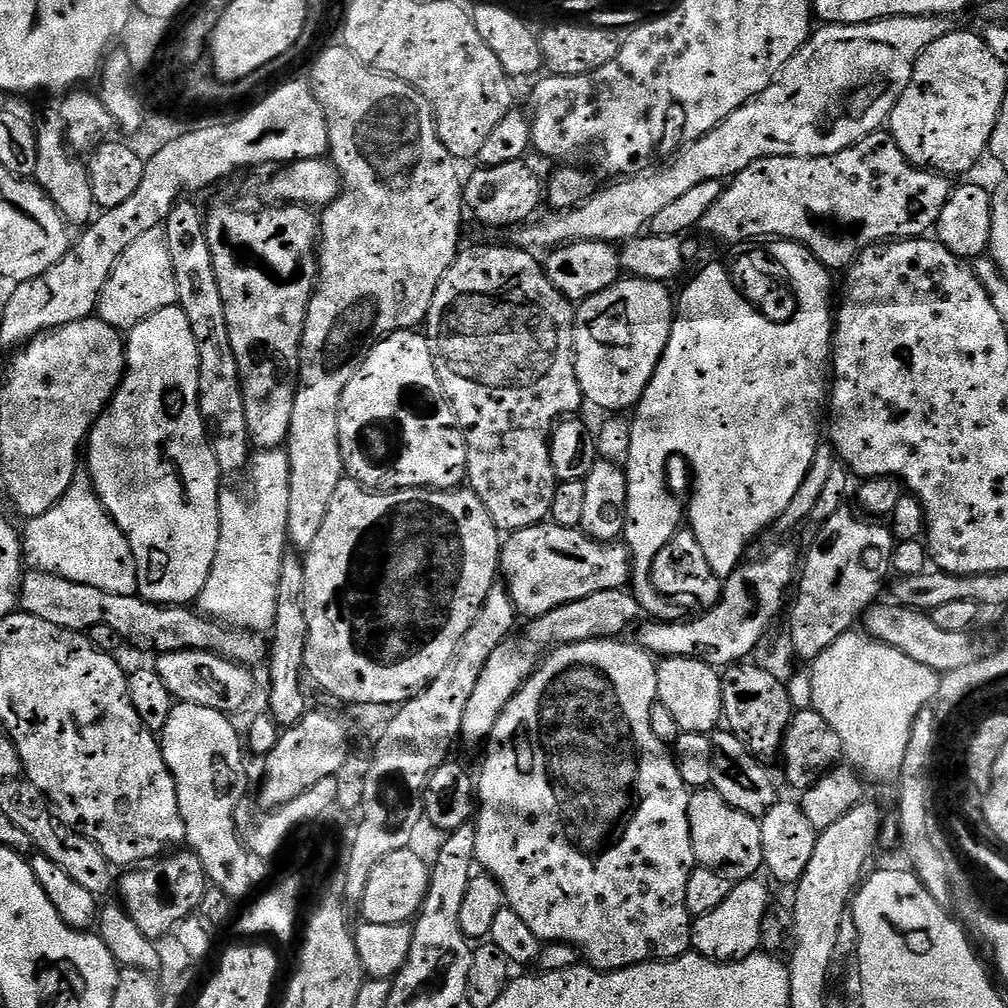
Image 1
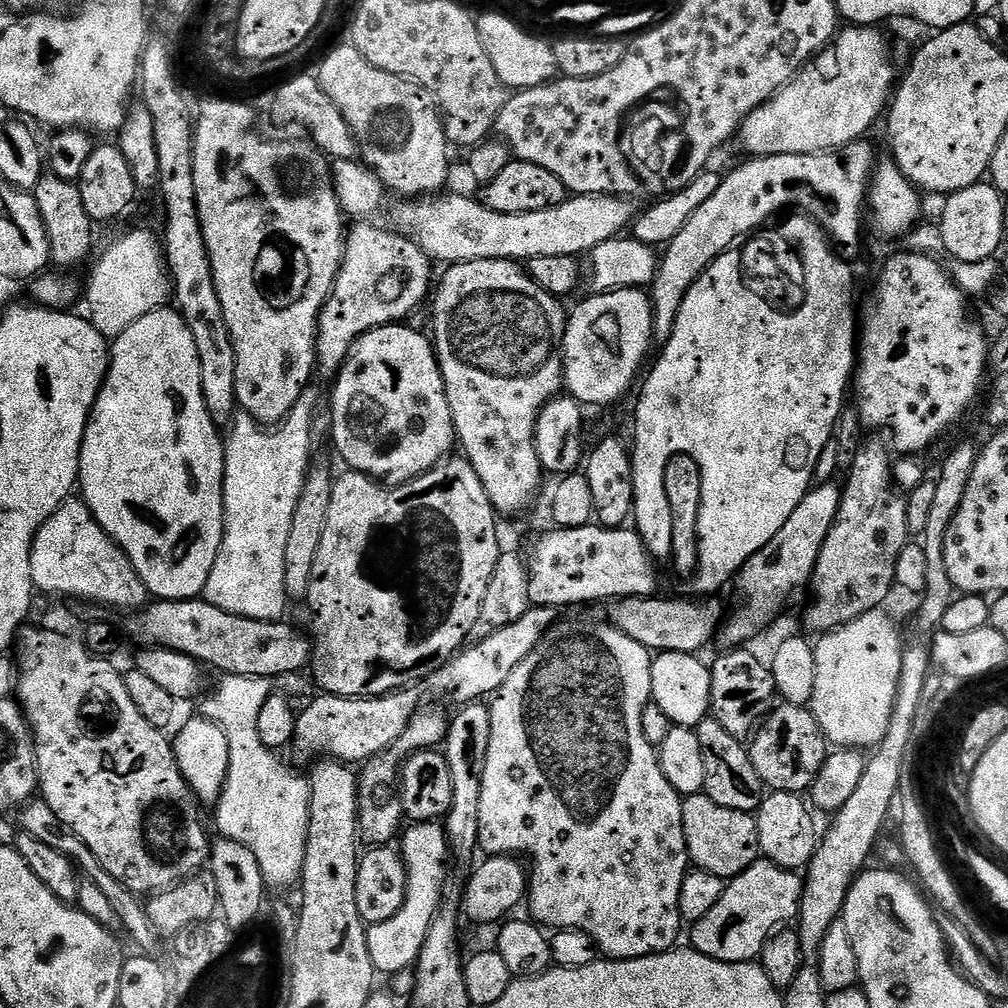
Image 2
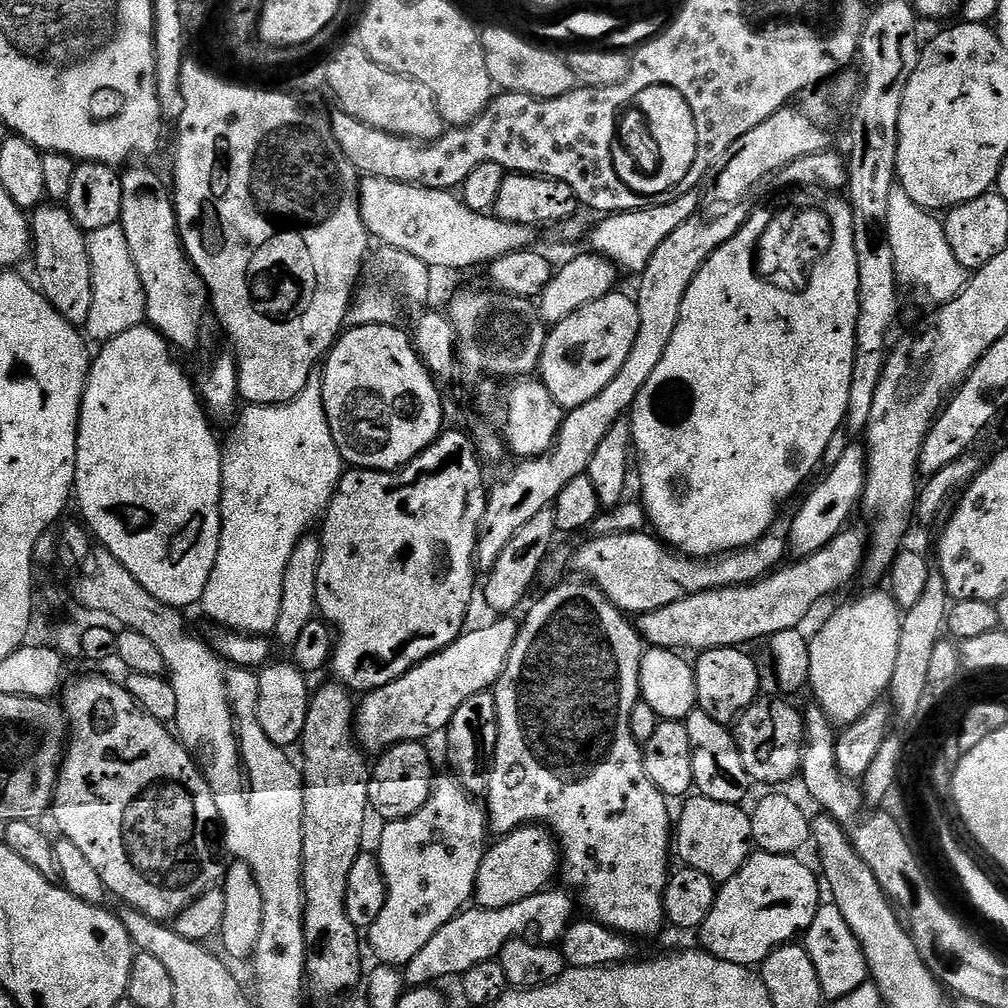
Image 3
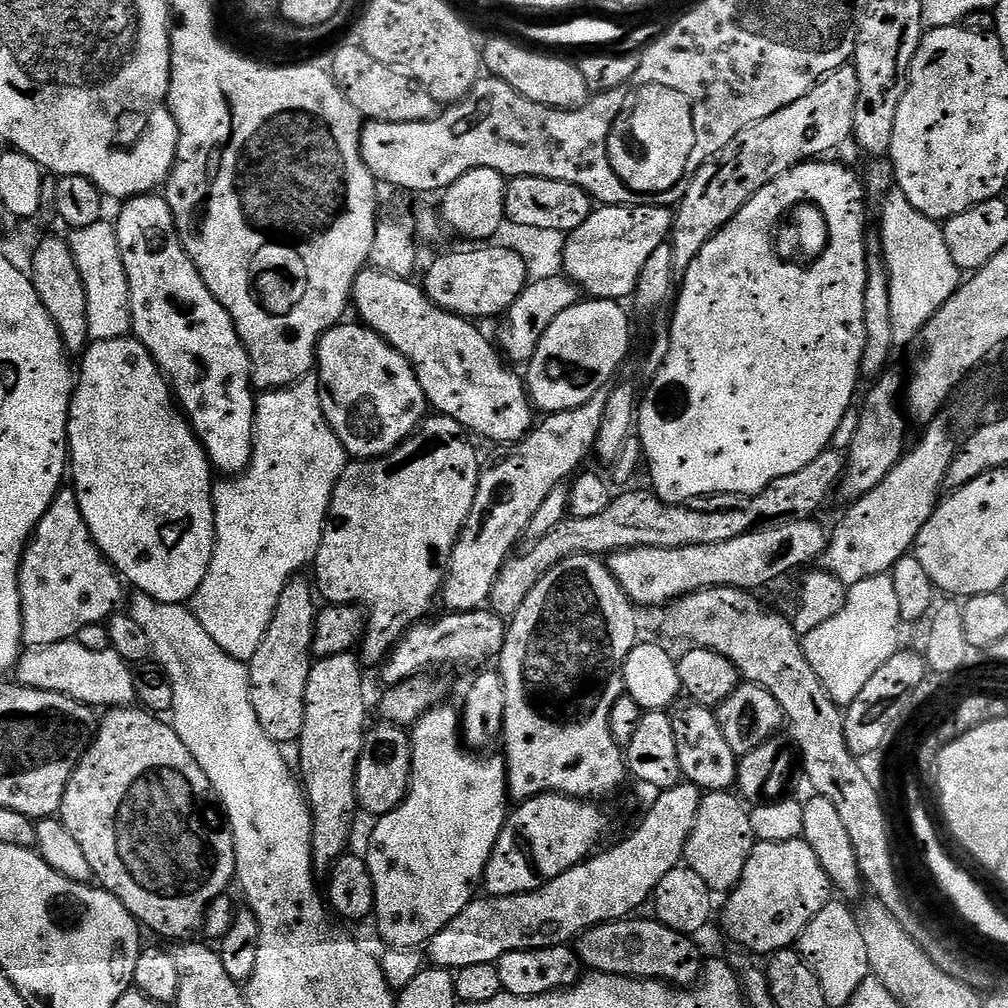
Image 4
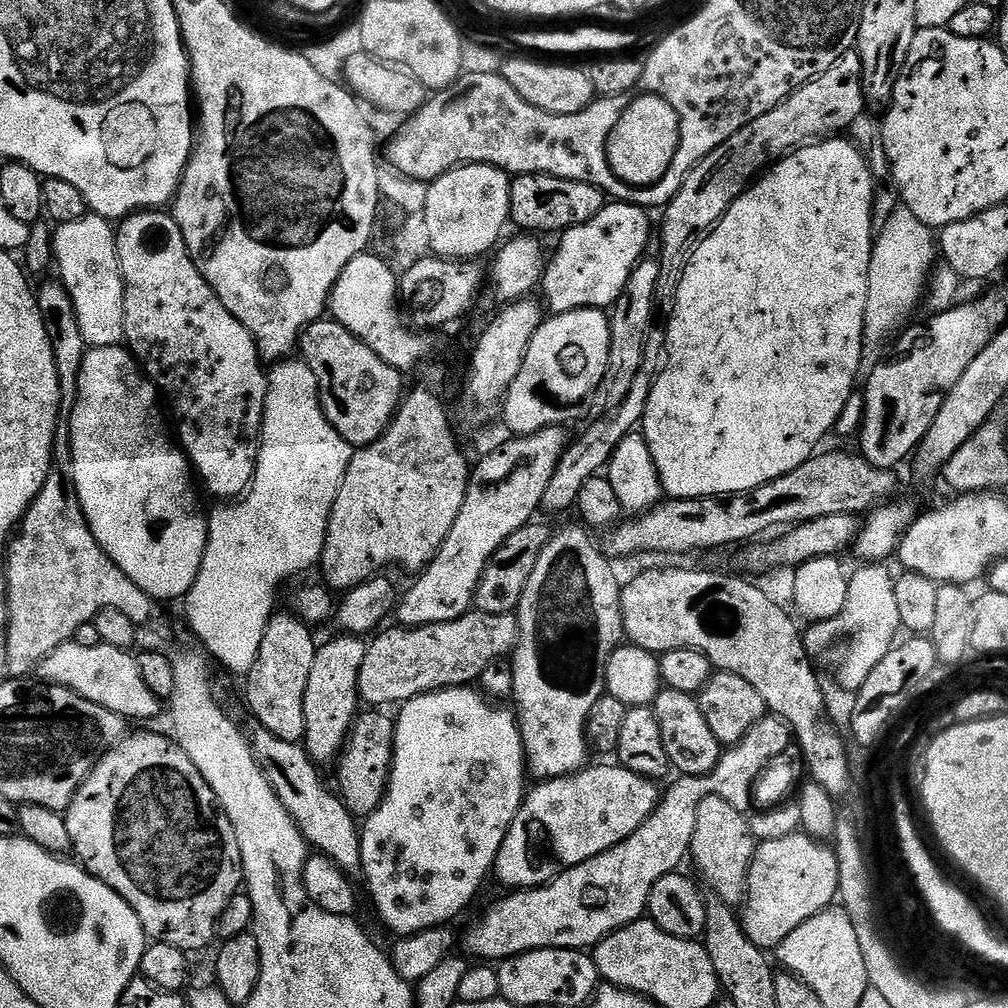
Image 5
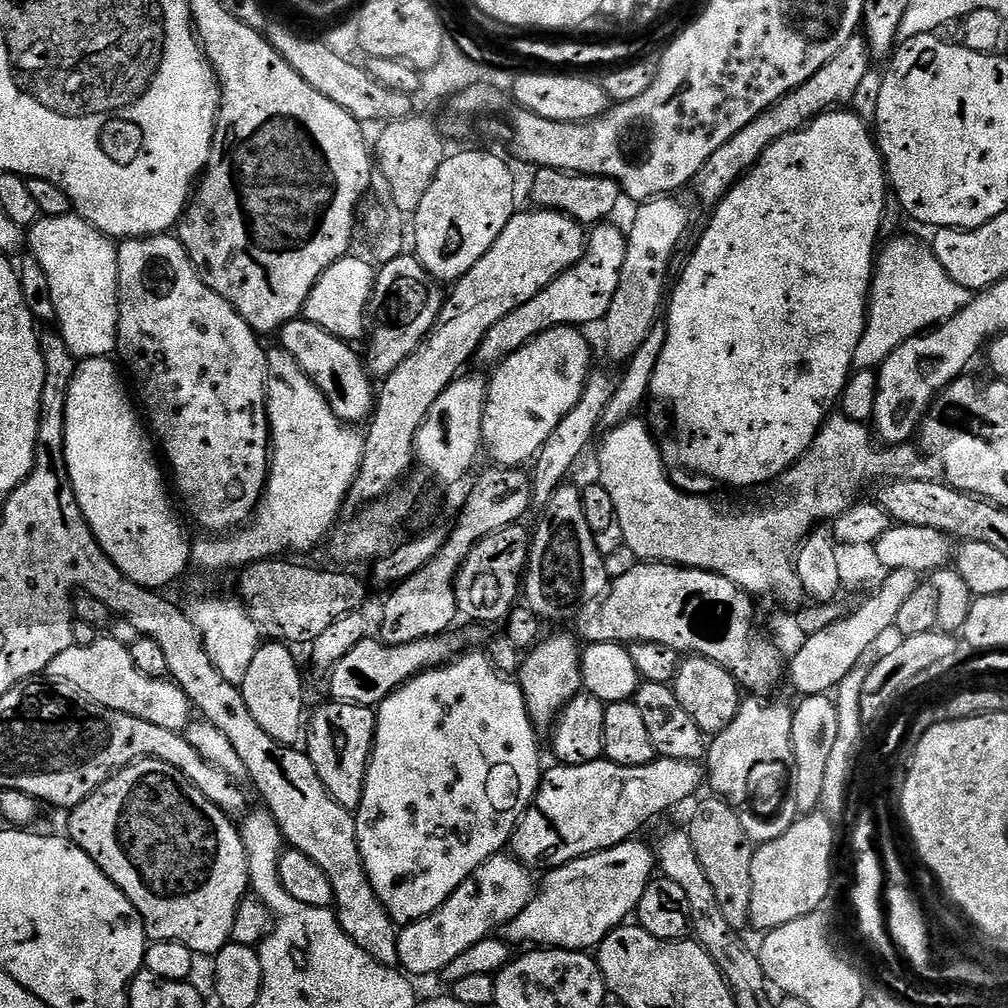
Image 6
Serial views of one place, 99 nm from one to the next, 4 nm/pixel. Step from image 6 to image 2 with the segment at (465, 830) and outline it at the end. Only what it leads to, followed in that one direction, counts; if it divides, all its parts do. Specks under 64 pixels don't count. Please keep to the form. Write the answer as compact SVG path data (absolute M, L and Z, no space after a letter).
M416 822L405 827L398 840L398 851L408 867L406 898L402 908L394 918L386 918L386 922L367 925L366 946L370 946L370 962L374 962L380 974L401 972L415 965L426 942L426 934L430 934L430 922L434 922L440 903L444 901L444 889L449 883L450 849L443 823Z

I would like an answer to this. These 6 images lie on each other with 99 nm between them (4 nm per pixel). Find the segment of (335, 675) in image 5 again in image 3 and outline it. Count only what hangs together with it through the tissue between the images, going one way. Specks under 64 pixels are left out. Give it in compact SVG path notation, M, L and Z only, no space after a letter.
M331 682L332 684L324 684L320 689L311 693L308 702L308 713L306 714L306 726L304 733L298 745L299 751L304 751L304 764L302 763L302 779L304 781L304 809L302 810L302 878L304 879L304 939L312 942L312 940L320 940L316 945L311 945L310 951L306 956L306 976L310 981L310 988L317 992L320 996L336 996L339 992L348 992L356 983L361 983L362 972L360 976L360 944L362 948L362 936L358 929L354 926L354 922L350 922L350 914L346 914L346 878L350 874L350 870L354 866L354 858L358 858L362 851L360 843L364 840L364 823L370 817L368 806L368 778L370 775L370 764L366 759L365 753L359 744L356 743L356 733L354 731L354 699L353 693L345 688L339 682Z

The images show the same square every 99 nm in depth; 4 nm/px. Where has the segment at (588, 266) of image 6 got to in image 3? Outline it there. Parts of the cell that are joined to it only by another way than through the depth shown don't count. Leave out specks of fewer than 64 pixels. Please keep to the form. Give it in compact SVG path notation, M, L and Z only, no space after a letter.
M699 191L687 192L674 198L674 202L655 204L633 212L614 212L605 215L601 219L604 221L592 232L591 251L611 260L617 269L624 271L625 268L633 274L643 272L646 262L650 262L650 254L654 254L654 250L658 250L658 246L662 246L662 242L666 242L666 238L670 238L670 234L674 234L678 226L682 226L699 213L696 211L700 208L700 196Z

